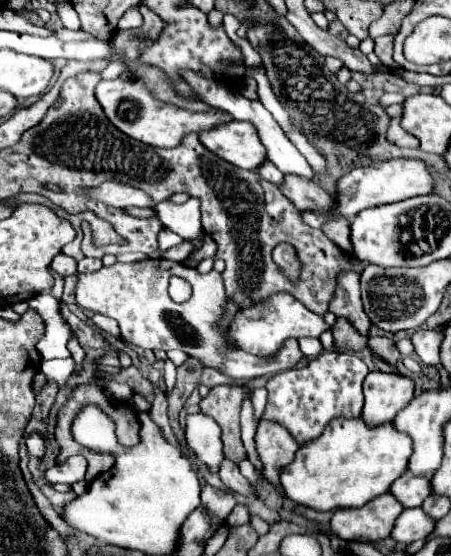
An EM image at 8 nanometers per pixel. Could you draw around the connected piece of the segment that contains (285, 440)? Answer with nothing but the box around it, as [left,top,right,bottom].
[254,419,300,489]

